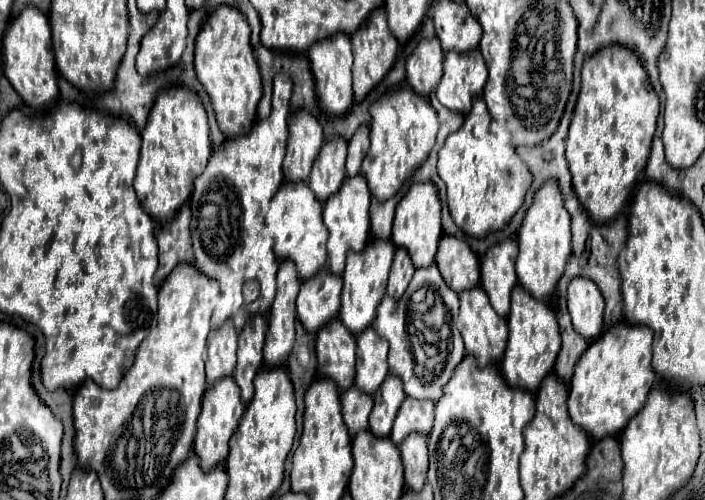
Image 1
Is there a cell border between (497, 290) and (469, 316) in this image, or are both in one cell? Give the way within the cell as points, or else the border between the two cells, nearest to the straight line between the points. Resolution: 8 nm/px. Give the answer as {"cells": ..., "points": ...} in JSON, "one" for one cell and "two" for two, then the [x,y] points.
{"cells":"two","points":[[480,284],[488,294],[490,303],[496,310],[496,313],[500,317],[507,318]]}

